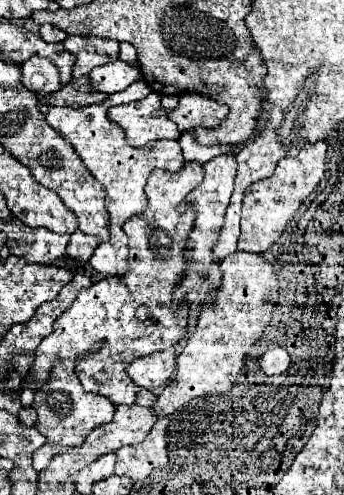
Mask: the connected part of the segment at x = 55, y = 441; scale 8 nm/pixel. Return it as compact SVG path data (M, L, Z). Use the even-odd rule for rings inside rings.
M68 362L56 364L50 380L40 390L36 390L32 408L36 410L36 416L38 416L36 430L46 436L46 444L32 454L34 468L38 472L44 470L50 464L52 456L58 454L60 450L64 450L68 446L80 446L80 442L84 442L84 438L88 436L88 432L92 428L110 422L112 414L114 414L114 404L108 402L108 398L90 394L82 388L72 364L68 364Z

